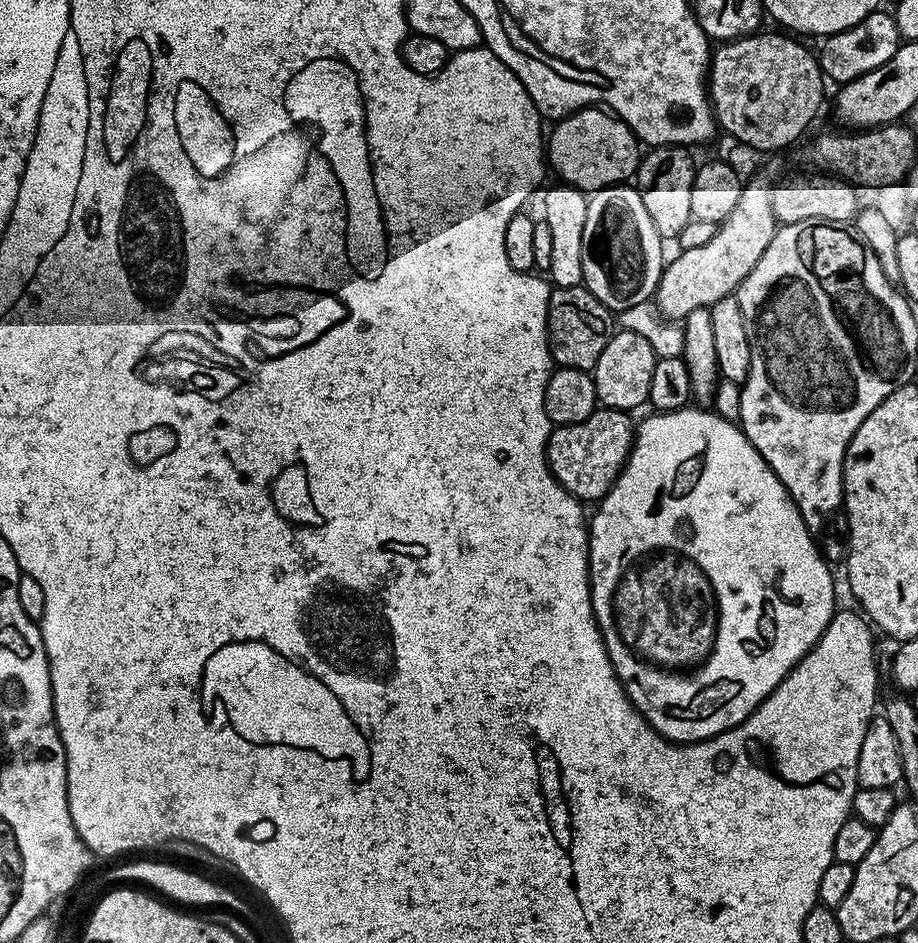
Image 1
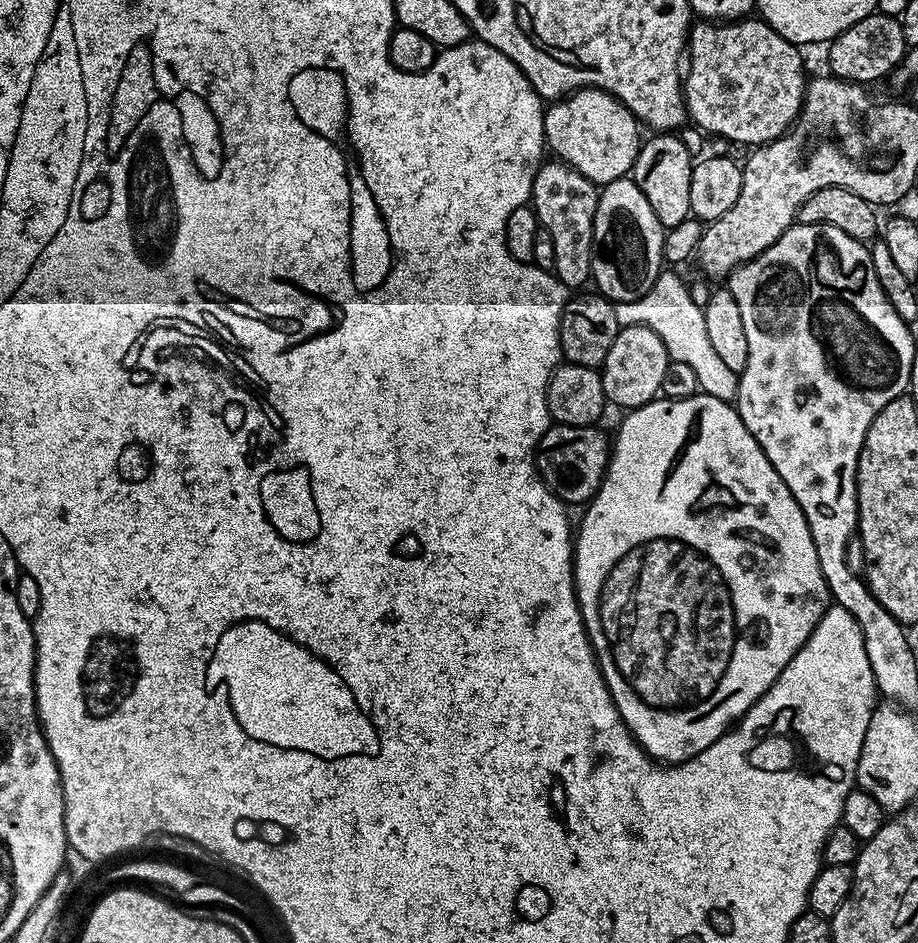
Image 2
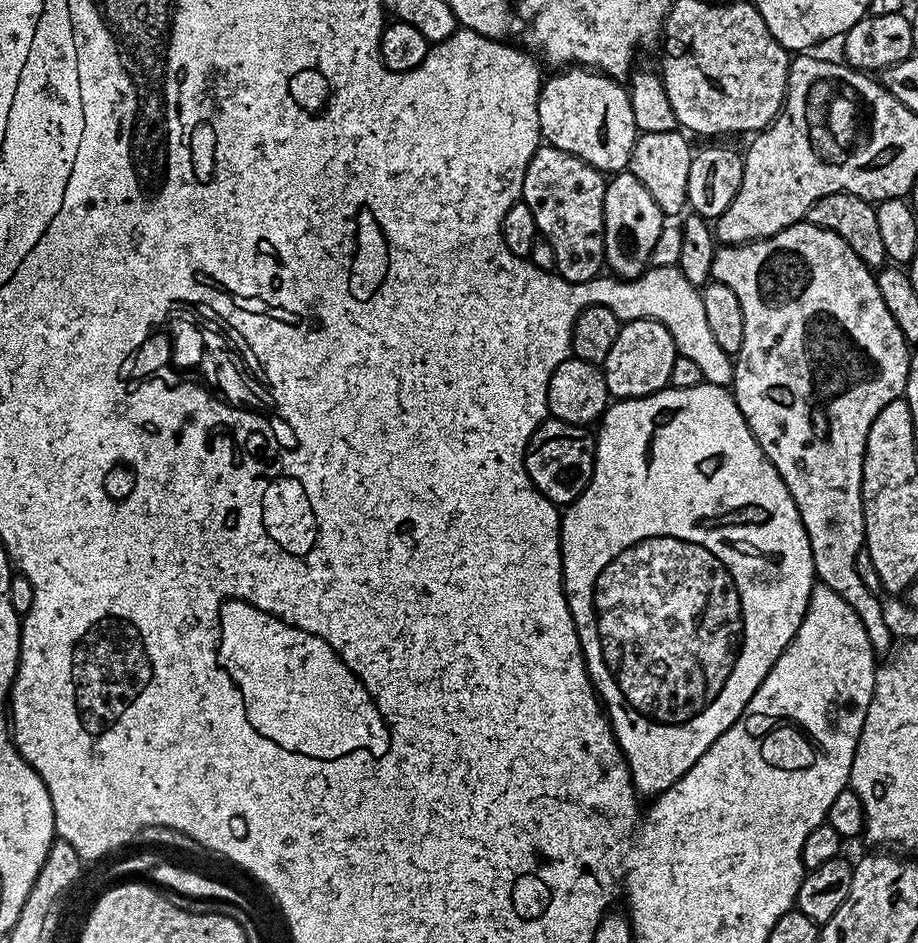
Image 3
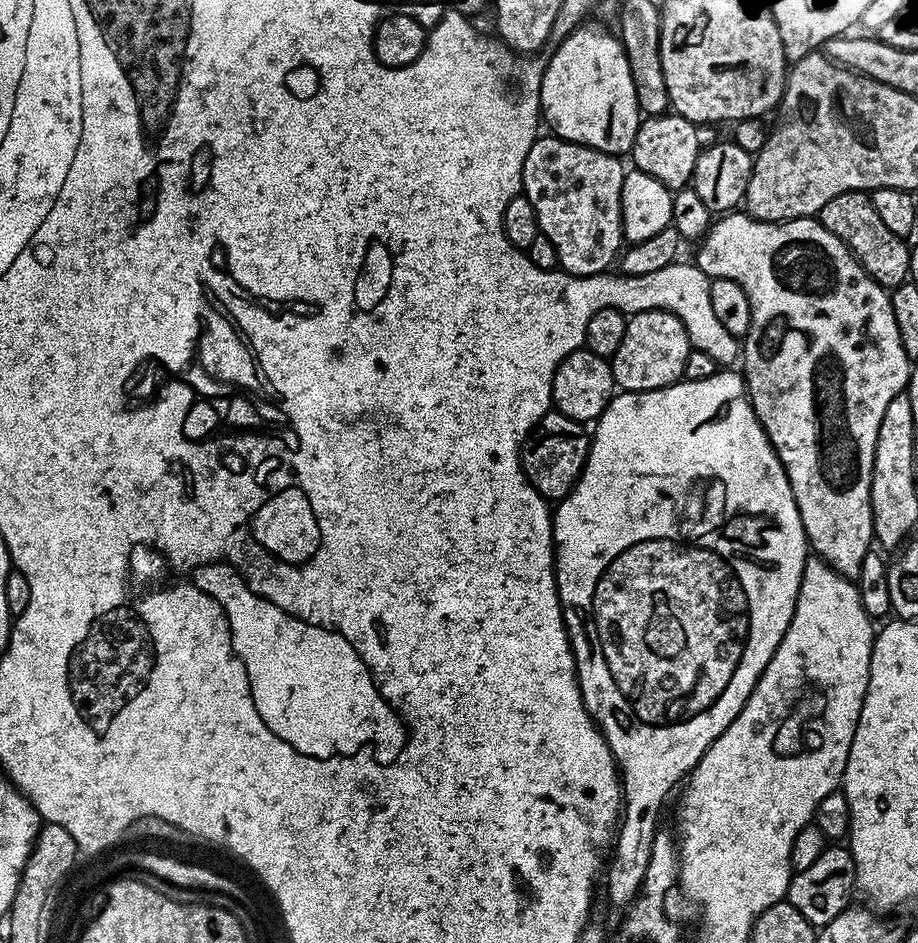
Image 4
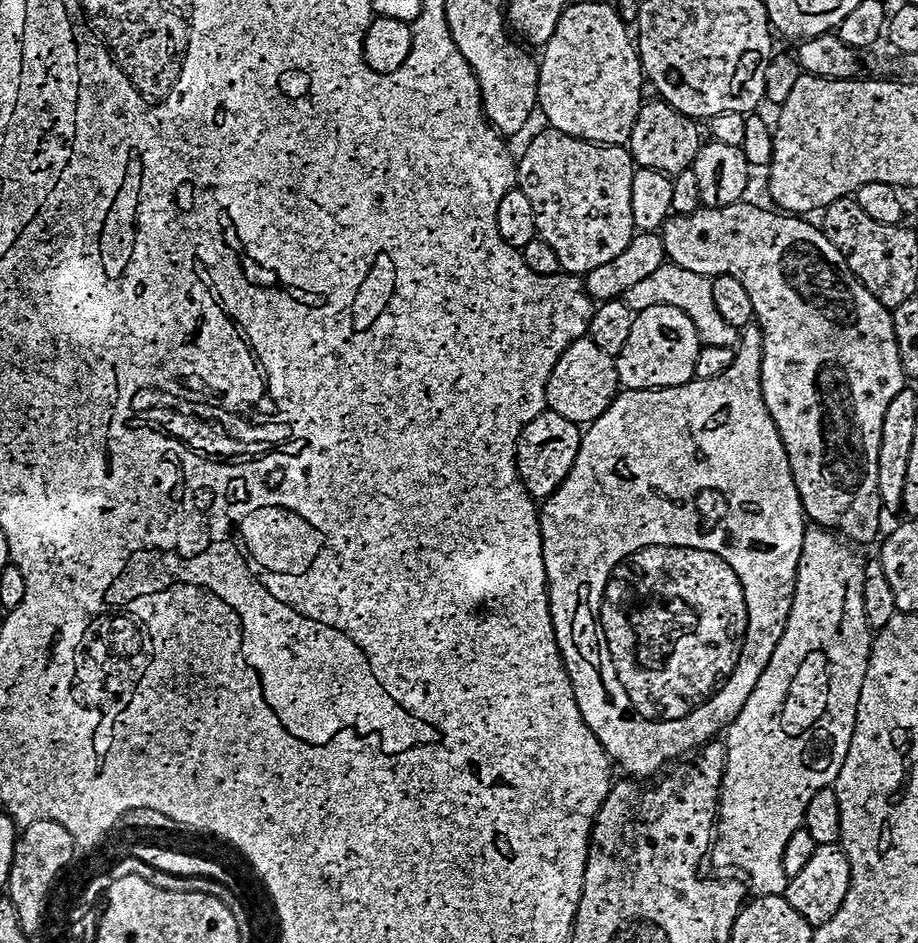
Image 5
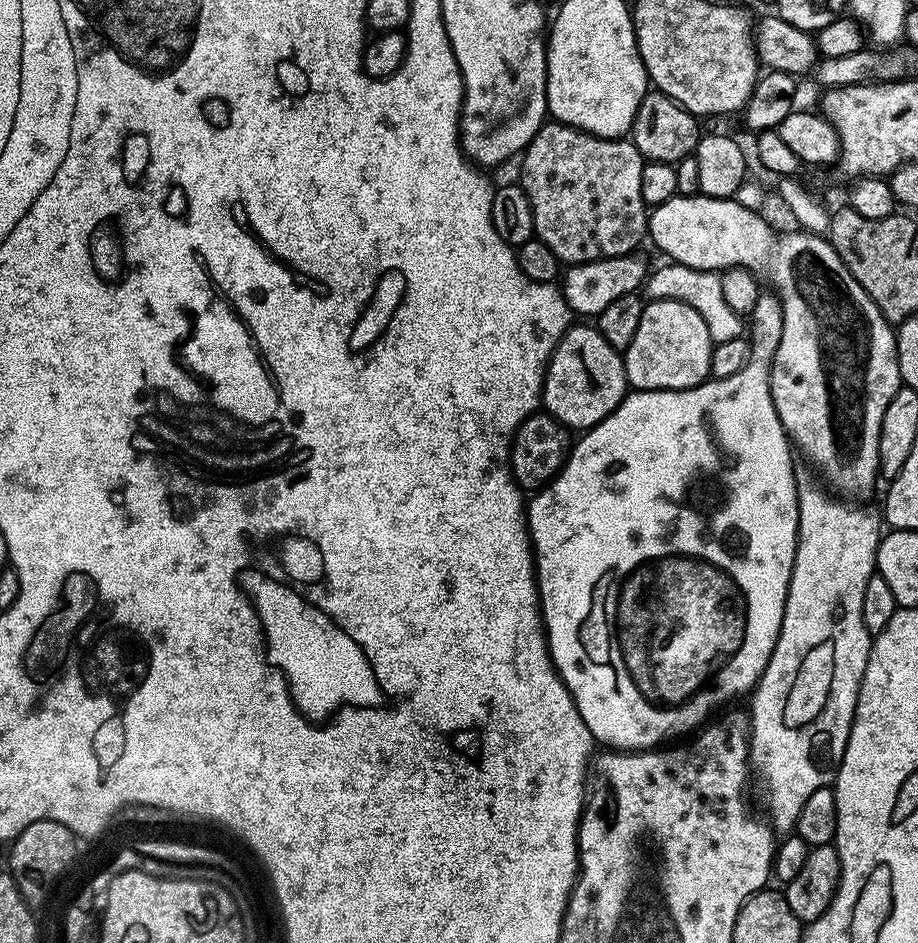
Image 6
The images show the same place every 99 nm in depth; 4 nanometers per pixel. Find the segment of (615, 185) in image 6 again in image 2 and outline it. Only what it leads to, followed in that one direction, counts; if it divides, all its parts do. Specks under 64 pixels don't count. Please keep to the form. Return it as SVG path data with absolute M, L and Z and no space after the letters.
M549 159L547 162L541 163L536 172L530 207L535 212L536 219L540 221L541 229L548 232L550 242L554 242L554 274L569 290L580 288L584 283L587 285L592 279L592 231L599 197L598 185L590 178L578 174L578 170L574 170L562 160Z

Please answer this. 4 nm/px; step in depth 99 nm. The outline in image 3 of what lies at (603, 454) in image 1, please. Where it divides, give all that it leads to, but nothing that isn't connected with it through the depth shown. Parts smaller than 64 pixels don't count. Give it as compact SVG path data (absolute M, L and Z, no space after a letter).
M549 418L544 421L531 436L525 452L524 465L531 478L532 485L543 496L557 506L572 504L585 492L593 476L593 464L596 461L595 435L583 425L570 424Z

